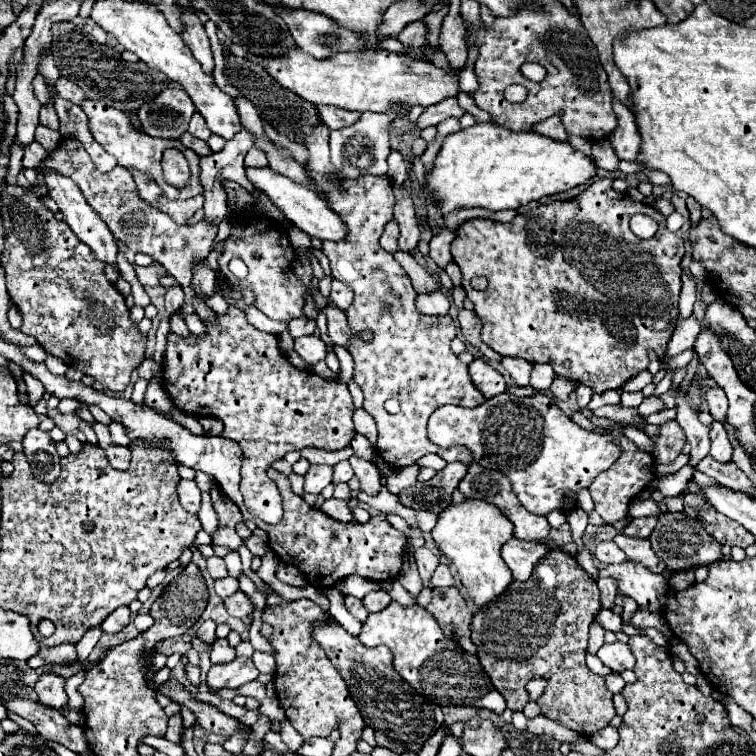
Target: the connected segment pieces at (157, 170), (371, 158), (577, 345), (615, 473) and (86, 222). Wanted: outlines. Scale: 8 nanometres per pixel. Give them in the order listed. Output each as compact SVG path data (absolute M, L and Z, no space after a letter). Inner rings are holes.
M84 100L80 106L82 106L82 110L84 110L84 112L86 112L86 116L88 116L88 122L90 122L90 128L92 128L92 136L96 138L96 142L100 142L100 146L102 146L106 152L110 152L110 154L118 160L118 164L120 164L120 166L130 168L130 170L136 170L136 172L140 172L140 174L148 174L148 176L150 176L150 178L152 178L152 180L162 188L162 192L164 192L164 196L166 196L168 200L188 200L188 198L194 198L194 196L198 196L198 194L202 194L202 192L204 192L204 186L200 184L200 166L198 166L198 156L196 156L196 152L194 152L194 150L184 148L180 140L162 140L162 138L152 138L152 136L144 134L142 130L134 128L134 126L132 126L132 122L130 122L130 116L128 116L126 112L116 110L116 108L110 108L110 106L106 106L106 104L98 102L98 100ZM170 146L178 148L178 150L186 156L186 160L190 162L192 178L190 178L190 186L188 186L188 188L184 188L184 190L176 190L176 188L168 186L168 182L166 182L166 180L164 180L164 176L162 176L162 166L160 166L162 152L164 152L166 148L170 148Z
M364 112L362 118L342 130L332 130L330 132L330 152L332 152L332 164L344 180L350 178L360 178L360 176L382 176L388 170L386 158L390 154L390 142L388 142L388 126L394 118L402 116L400 112L384 112L384 114L374 114L374 112Z
M608 178L596 180L594 184L590 184L584 192L580 192L572 200L552 200L548 204L538 206L530 214L518 214L512 222L506 222L506 224L504 222L494 222L494 220L484 220L484 218L468 220L456 232L456 238L452 242L452 256L454 256L454 262L462 270L462 278L464 278L462 286L466 290L468 298L474 302L474 312L482 320L480 338L482 338L484 344L488 344L500 356L516 356L516 358L524 358L532 364L552 362L556 376L564 376L564 378L570 378L578 384L590 386L594 392L622 388L626 380L630 380L638 372L646 370L648 368L648 352L654 350L658 356L662 356L664 350L666 350L666 344L668 344L668 340L670 340L670 336L676 328L678 294L680 294L680 288L682 288L682 282L680 282L680 278L682 278L680 262L682 262L682 256L684 256L682 232L670 232L666 228L666 218L660 212L656 212L650 204L634 202L628 194L616 192L612 188L612 180L608 180ZM634 214L646 214L646 216L650 216L658 222L658 232L654 234L654 238L640 240L632 234L628 222ZM474 276L484 276L488 280L488 288L486 290L474 290L472 284L470 284ZM564 360L570 360L570 368L562 368Z
M610 426L610 432L608 436L612 436L616 440L616 444L620 446L622 454L620 458L606 470L606 472L600 472L600 476L596 476L596 480L590 484L590 496L594 500L594 506L596 506L596 512L600 514L600 518L606 522L606 524L614 524L616 520L622 520L626 518L628 514L628 506L630 502L648 486L654 484L656 480L656 474L654 474L654 458L648 454L648 452L642 452L634 446L632 440L628 440L622 432L622 426Z
M44 172L44 178L46 178L46 184L48 184L48 190L50 190L50 198L58 204L62 216L64 216L64 222L72 228L72 232L94 252L94 256L104 262L106 266L118 266L118 244L112 236L112 232L108 230L108 226L100 220L100 216L90 208L90 204L84 200L80 188L76 188L76 184L72 184L72 180L60 176L58 172Z

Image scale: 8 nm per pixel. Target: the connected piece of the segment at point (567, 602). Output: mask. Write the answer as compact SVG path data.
M556 548L550 550L548 556L544 556L536 564L534 574L528 582L522 582L520 586L510 586L504 594L492 600L492 604L486 604L482 610L476 612L476 616L472 618L472 642L476 644L480 664L490 676L494 688L506 698L506 706L510 710L522 710L530 702L526 684L534 678L544 678L546 690L536 700L542 716L584 736L592 736L610 724L610 720L616 716L612 692L606 690L604 678L590 672L584 662L588 646L588 628L596 620L600 608L602 606L596 580L592 580L572 556Z

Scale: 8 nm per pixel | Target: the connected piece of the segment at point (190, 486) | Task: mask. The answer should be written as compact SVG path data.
M180 480L180 488L178 488L178 496L180 496L180 504L192 512L198 514L200 504L202 504L202 492L196 486L194 480Z

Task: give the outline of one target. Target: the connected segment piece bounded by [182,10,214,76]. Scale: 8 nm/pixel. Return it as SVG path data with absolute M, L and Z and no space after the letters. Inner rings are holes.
M184 10L182 20L188 24L188 28L186 28L184 36L182 36L186 46L192 50L194 58L202 64L202 70L212 76L212 72L214 72L214 58L212 58L208 36L204 32L204 24L200 24L200 20L192 12L188 12L188 10Z

